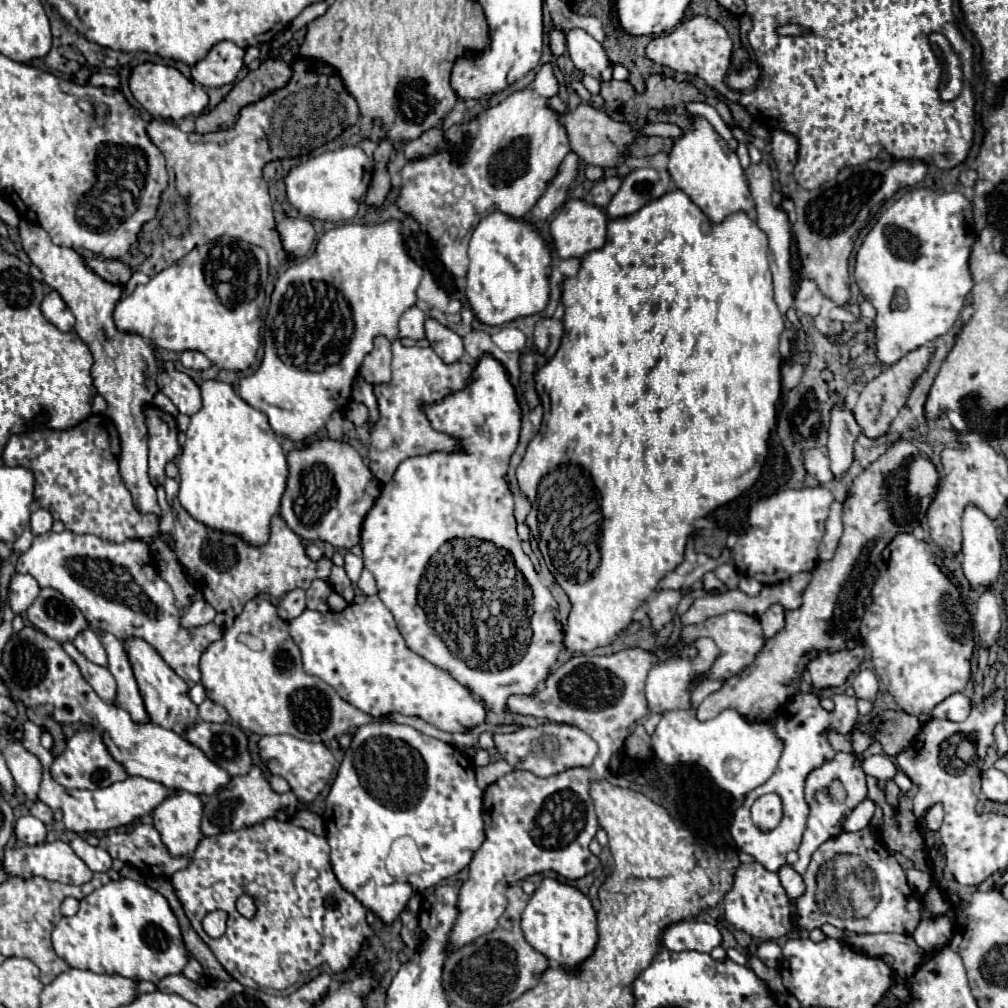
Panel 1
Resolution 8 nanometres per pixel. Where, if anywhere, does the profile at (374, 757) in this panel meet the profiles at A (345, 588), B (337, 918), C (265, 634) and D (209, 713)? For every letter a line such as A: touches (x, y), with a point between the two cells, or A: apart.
A: apart
B: touches (338, 880)
C: touches (372, 722)
D: apart

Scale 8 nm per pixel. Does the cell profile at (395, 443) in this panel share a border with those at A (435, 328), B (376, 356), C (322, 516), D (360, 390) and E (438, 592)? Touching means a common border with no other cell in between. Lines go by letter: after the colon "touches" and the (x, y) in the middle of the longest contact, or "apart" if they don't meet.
A: touches (442, 360)
B: touches (391, 368)
C: touches (372, 473)
D: touches (377, 406)
E: touches (437, 429)

